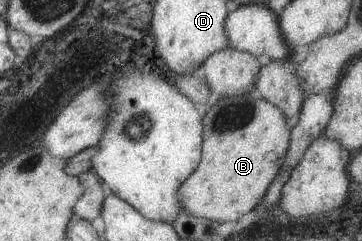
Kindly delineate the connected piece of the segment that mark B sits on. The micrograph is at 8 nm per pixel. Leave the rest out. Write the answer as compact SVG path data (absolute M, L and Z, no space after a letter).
M224 97L203 117L198 168L180 185L183 210L192 216L224 223L238 221L256 209L283 165L291 137L284 111L261 97Z

